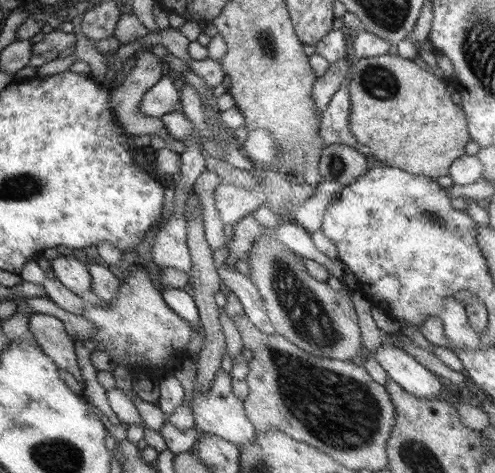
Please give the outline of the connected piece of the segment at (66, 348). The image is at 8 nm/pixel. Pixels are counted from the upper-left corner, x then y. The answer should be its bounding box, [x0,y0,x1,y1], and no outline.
[30,313,83,384]

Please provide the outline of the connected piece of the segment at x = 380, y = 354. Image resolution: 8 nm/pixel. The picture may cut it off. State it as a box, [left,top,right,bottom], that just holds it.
[376,345,447,399]

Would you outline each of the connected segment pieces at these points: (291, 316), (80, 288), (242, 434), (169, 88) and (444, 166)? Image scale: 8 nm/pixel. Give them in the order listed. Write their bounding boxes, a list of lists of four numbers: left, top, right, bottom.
[[247,206,364,362],[51,254,91,295],[190,369,256,448],[139,75,181,119],[347,52,471,179]]

